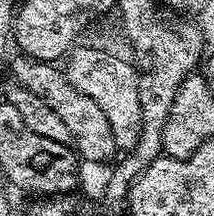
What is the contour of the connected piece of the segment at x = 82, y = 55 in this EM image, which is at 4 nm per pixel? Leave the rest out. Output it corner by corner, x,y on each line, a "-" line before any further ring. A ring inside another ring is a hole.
77,47
68,56
68,63
67,74
70,85
79,89
79,93
93,91
91,101
95,101
95,105
99,105
99,109
107,113
107,121
111,121
111,133
118,148
125,153
132,150
139,141
141,131
139,89
137,88
138,72
134,64
127,60
120,60
118,57
107,57
107,53
96,49
83,47
-
97,85
99,87
103,85
103,89
95,89
-
105,93
107,93
107,99
105,99

